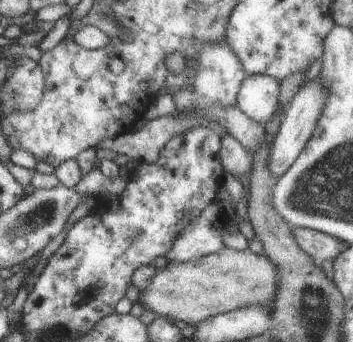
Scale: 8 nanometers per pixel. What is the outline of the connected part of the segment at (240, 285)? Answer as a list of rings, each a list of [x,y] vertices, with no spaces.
[[[224,246],[218,251],[193,260],[180,263],[168,261],[166,268],[163,271],[157,270],[156,277],[151,279],[146,291],[140,294],[141,305],[158,316],[172,317],[194,326],[203,319],[254,304],[272,307],[276,299],[278,281],[279,267],[266,254],[256,254],[250,248],[235,250]]]

